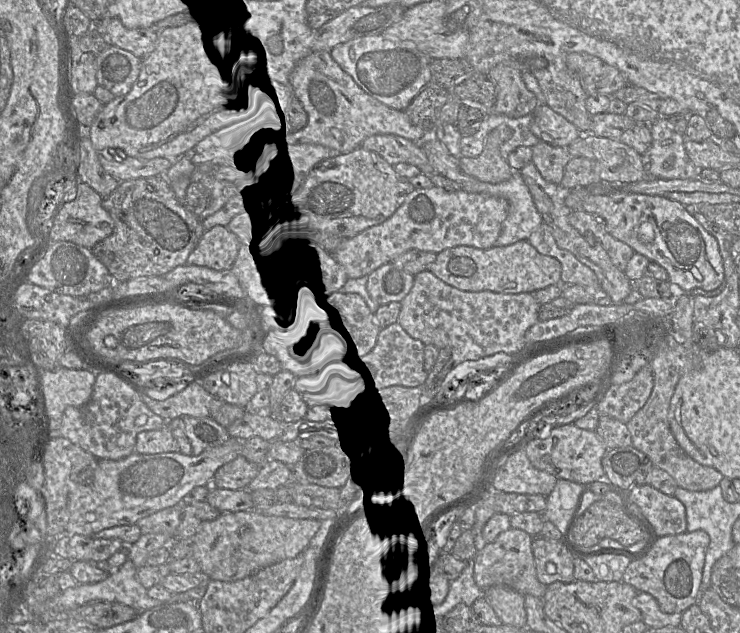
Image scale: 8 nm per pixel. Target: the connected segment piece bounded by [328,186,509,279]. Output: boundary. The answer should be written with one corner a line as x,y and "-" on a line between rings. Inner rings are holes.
437,186
414,189
382,223
353,237
334,241
328,257
344,279
368,276
372,271
409,250
438,254
455,246
489,249
495,246
508,210
508,202
500,197
467,192
463,189
448,192

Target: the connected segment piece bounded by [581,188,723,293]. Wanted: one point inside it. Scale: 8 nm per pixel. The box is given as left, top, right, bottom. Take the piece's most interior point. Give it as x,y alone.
665,231

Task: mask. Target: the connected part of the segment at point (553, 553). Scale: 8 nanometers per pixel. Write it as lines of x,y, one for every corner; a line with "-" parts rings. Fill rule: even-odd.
541,536
533,537
532,551
534,555
538,580
548,586
556,581
571,583
574,578
574,557
560,540
549,540
-
551,561
556,566
554,574
548,574
546,563

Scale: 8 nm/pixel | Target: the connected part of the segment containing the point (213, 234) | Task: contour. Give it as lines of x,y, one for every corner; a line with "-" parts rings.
230,224
215,225
204,231
186,264
215,270
232,269
237,266
243,247
243,238

